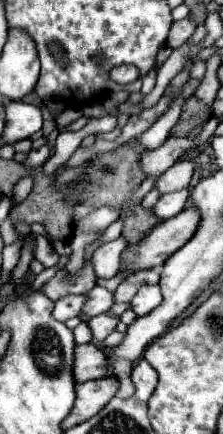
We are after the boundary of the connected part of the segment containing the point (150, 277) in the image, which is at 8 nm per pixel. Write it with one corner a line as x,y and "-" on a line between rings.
150,268
150,270
138,270
130,274
118,288
116,288
116,302
130,302
134,294
138,292
140,286
144,284
158,284
160,282
160,272

